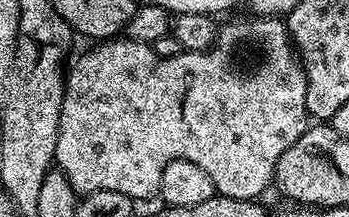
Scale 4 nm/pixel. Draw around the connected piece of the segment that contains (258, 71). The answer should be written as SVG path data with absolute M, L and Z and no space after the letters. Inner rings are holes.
M245 16L228 22L226 26L223 24L218 30L214 44L209 49L205 49L203 53L183 51L171 57L158 57L154 48L144 42L129 39L106 39L95 44L98 45L95 49L79 55L78 62L71 69L69 66L64 77L66 90L62 96L60 123L54 152L57 168L62 170L68 183L72 183L75 193L85 195L96 191L120 191L131 199L155 196L160 187L160 179L164 175L164 167L168 167L168 163L176 159L188 159L188 163L196 163L196 167L201 167L207 173L208 179L212 179L215 194L220 196L252 201L261 198L261 193L269 185L271 188L274 172L280 163L280 155L284 155L284 151L288 151L288 147L292 147L292 143L296 143L296 139L300 139L300 135L304 135L308 127L308 114L305 107L306 75L299 54L291 42L287 22L281 16Z

